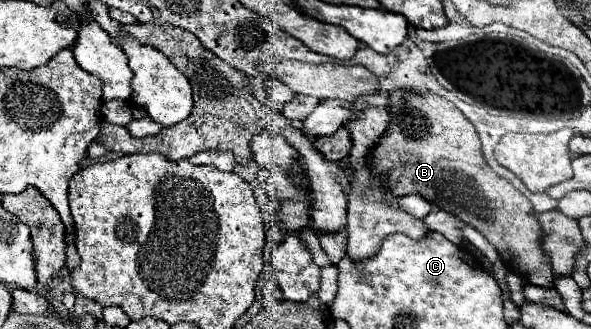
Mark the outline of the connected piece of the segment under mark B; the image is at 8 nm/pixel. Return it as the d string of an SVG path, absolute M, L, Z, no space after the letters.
M404 88L390 92L388 112L390 112L390 126L380 136L380 142L368 154L368 166L372 174L370 182L382 186L386 198L418 194L436 208L458 216L458 220L470 224L480 234L484 234L486 240L498 250L502 260L512 270L516 270L516 274L522 274L534 286L554 288L556 276L552 272L548 254L542 248L544 232L532 210L532 204L508 180L496 176L492 168L486 164L474 124L446 98L432 92L408 92Z

